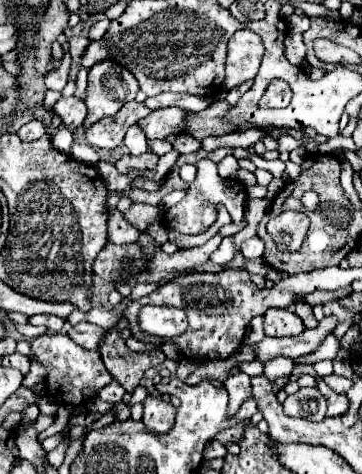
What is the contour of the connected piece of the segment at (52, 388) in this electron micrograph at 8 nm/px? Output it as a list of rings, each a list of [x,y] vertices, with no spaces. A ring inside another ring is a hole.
[[[55,333],[55,335],[37,337],[31,343],[31,349],[33,349],[35,361],[47,369],[47,377],[45,377],[47,393],[57,397],[65,405],[81,405],[83,401],[95,397],[101,391],[101,387],[105,387],[113,381],[113,377],[109,375],[109,371],[105,369],[105,365],[101,361],[99,353],[77,347],[77,343],[69,335]]]

